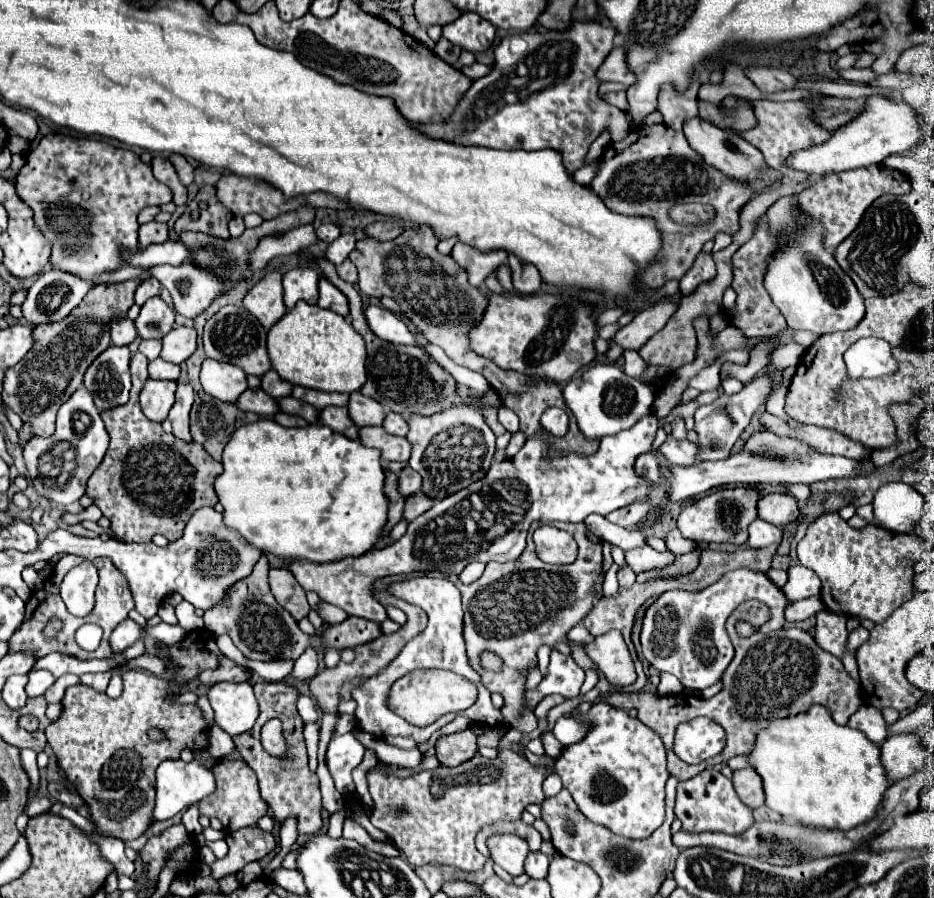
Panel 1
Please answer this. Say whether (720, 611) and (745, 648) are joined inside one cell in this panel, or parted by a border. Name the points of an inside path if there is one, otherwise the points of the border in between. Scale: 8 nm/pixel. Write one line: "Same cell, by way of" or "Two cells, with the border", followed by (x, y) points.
Two cells, with the border (721, 682), (722, 675), (732, 662), (735, 653), (725, 626), (728, 617), (743, 602), (758, 600), (765, 603), (771, 613), (771, 619), (761, 626)

